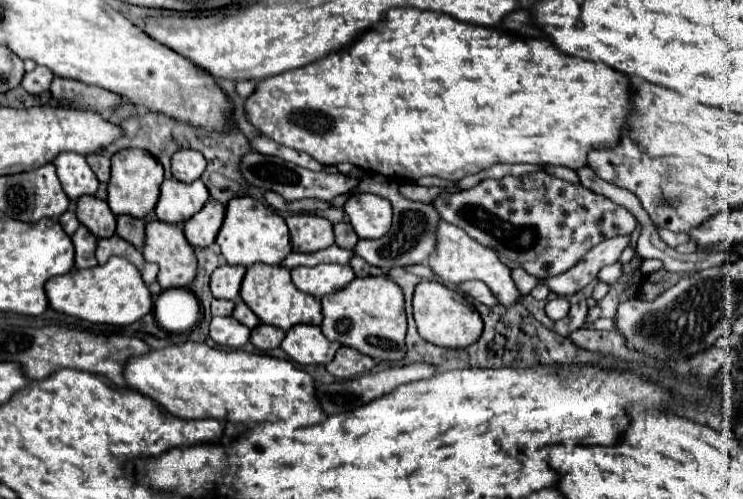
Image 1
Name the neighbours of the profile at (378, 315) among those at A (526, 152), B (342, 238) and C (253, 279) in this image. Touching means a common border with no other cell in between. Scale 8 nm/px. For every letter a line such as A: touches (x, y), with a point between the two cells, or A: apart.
A: apart
B: apart
C: touches (321, 311)

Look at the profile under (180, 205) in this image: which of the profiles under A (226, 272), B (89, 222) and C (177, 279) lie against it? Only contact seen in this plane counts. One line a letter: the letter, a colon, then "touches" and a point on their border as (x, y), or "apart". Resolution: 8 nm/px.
A: apart
B: apart
C: touches (168, 222)

